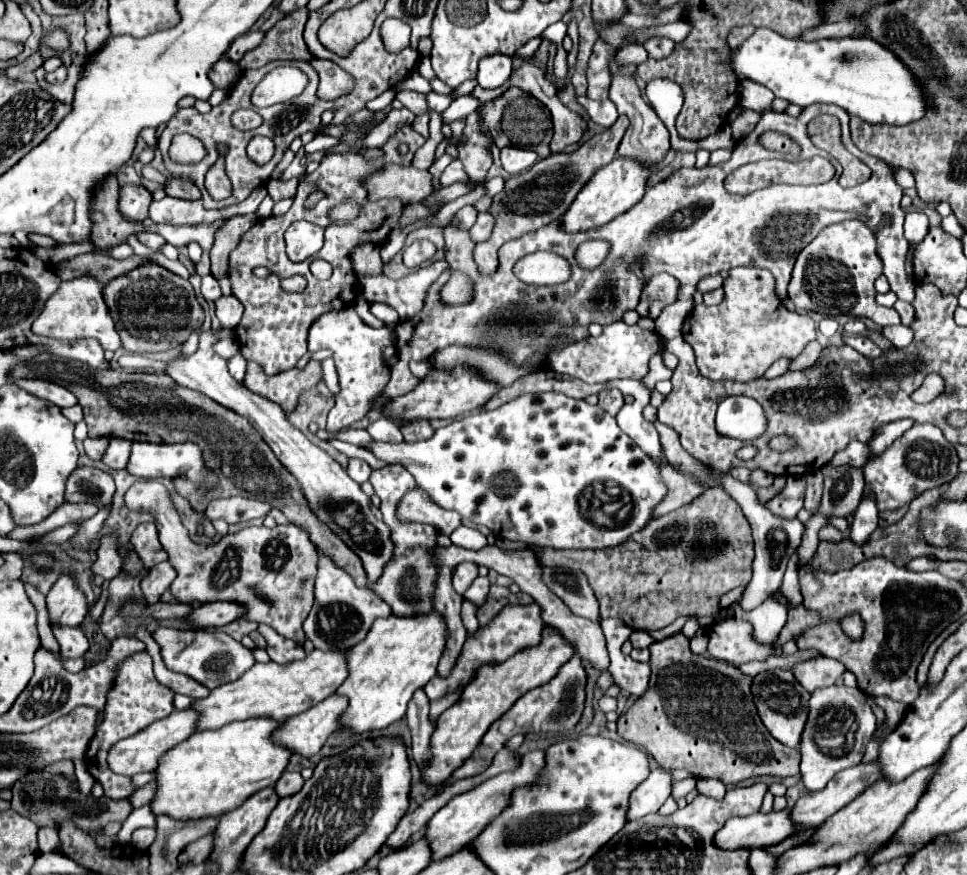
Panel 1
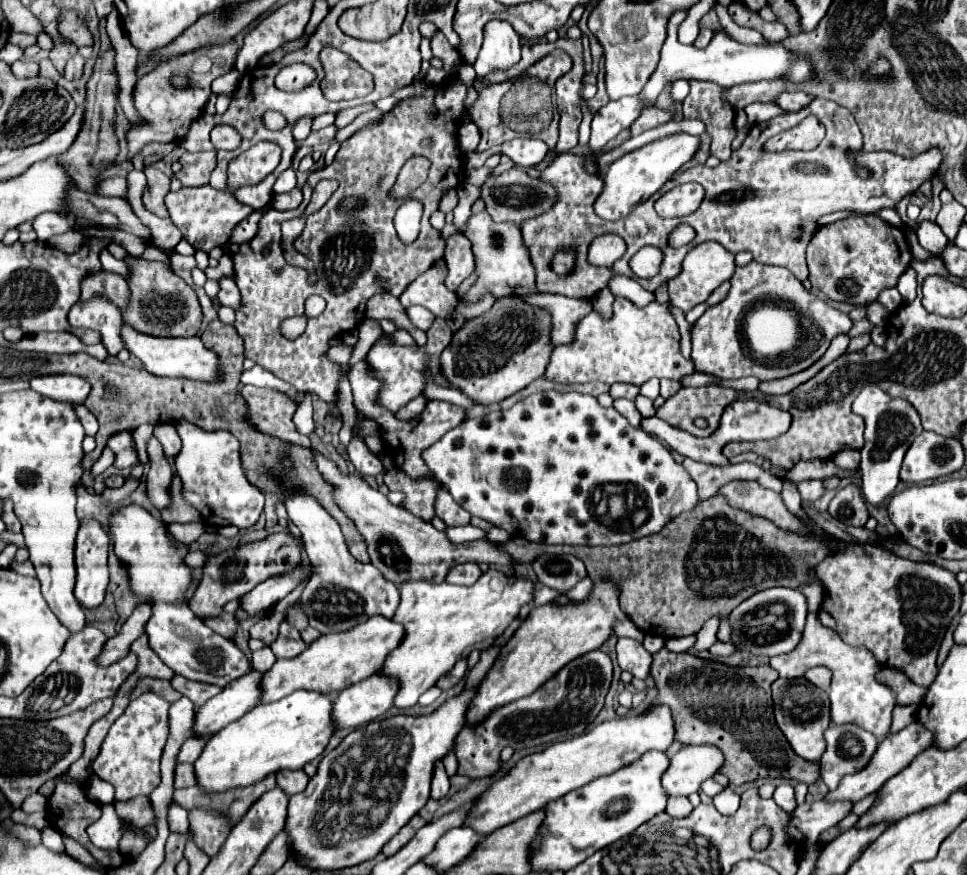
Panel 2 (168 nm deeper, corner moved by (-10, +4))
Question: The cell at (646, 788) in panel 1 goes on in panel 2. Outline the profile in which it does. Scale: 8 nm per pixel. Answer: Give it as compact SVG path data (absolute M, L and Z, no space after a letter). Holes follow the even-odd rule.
M686 745L672 759L662 777L670 795L690 795L700 789L706 779L720 773L724 755L716 745Z

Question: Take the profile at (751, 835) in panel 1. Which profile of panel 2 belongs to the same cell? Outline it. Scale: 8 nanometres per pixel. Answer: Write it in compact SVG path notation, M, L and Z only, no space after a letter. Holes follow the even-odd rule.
M816 801L798 805L790 817L788 833L802 845L816 845L822 831L838 825L852 811L852 801Z

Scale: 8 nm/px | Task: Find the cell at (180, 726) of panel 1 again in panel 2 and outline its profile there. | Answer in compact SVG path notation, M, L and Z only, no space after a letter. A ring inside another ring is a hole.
M252 669L236 681L230 681L220 695L212 697L204 709L196 713L194 735L210 735L224 729L228 723L240 719L256 705L260 705L262 673Z

